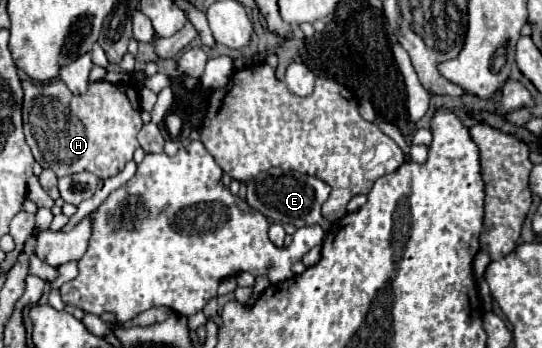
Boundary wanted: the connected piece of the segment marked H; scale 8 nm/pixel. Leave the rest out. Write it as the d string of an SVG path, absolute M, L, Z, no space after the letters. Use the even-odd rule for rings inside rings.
M61 79L49 83L23 81L23 127L27 145L41 167L51 167L59 177L91 171L101 179L117 175L133 157L137 133L143 127L139 93L125 83L89 83L85 95L73 95Z

